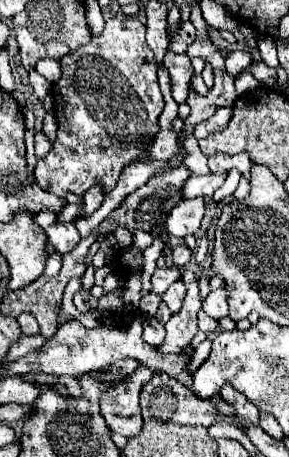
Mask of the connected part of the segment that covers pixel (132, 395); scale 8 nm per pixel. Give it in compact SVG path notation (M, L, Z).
M138 366L134 376L130 376L126 382L118 384L114 392L108 392L102 396L102 416L106 418L108 426L126 436L126 438L136 438L142 432L142 416L140 416L140 406L138 406L138 394L142 384L146 384L152 378L154 372L148 368Z

